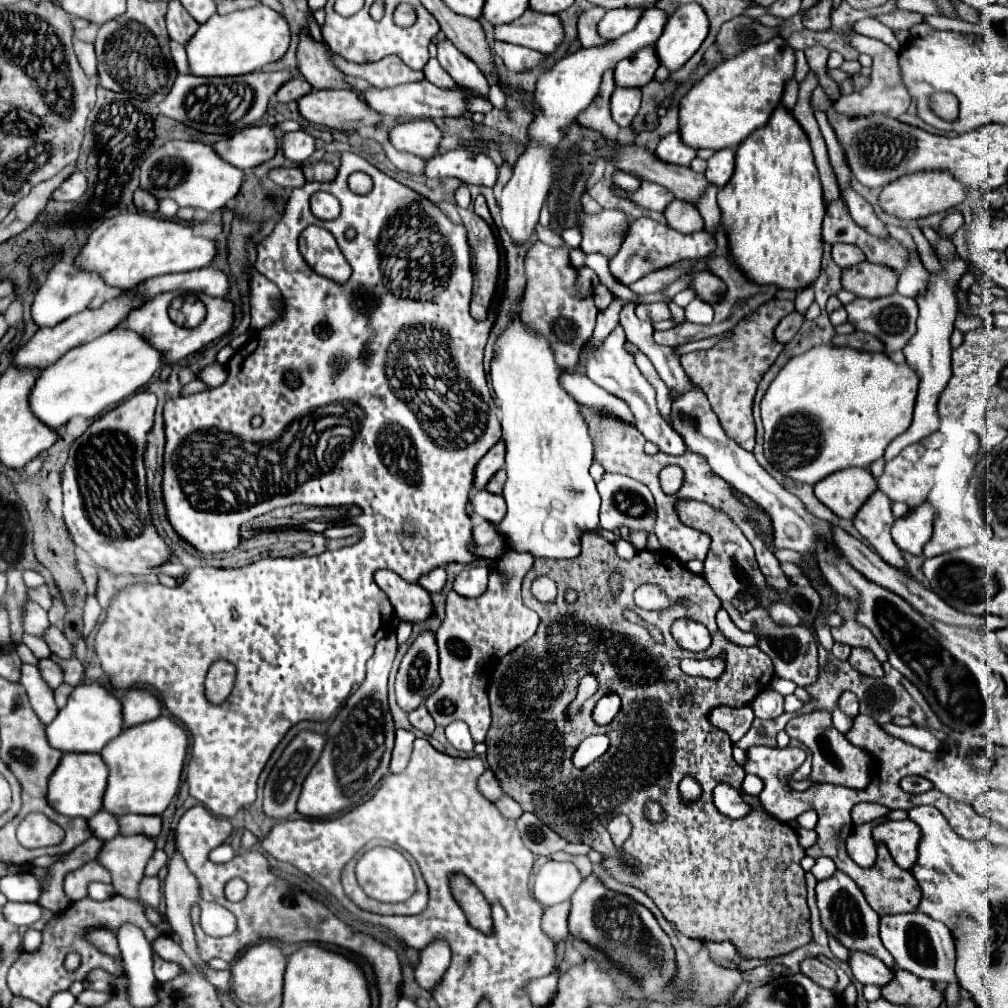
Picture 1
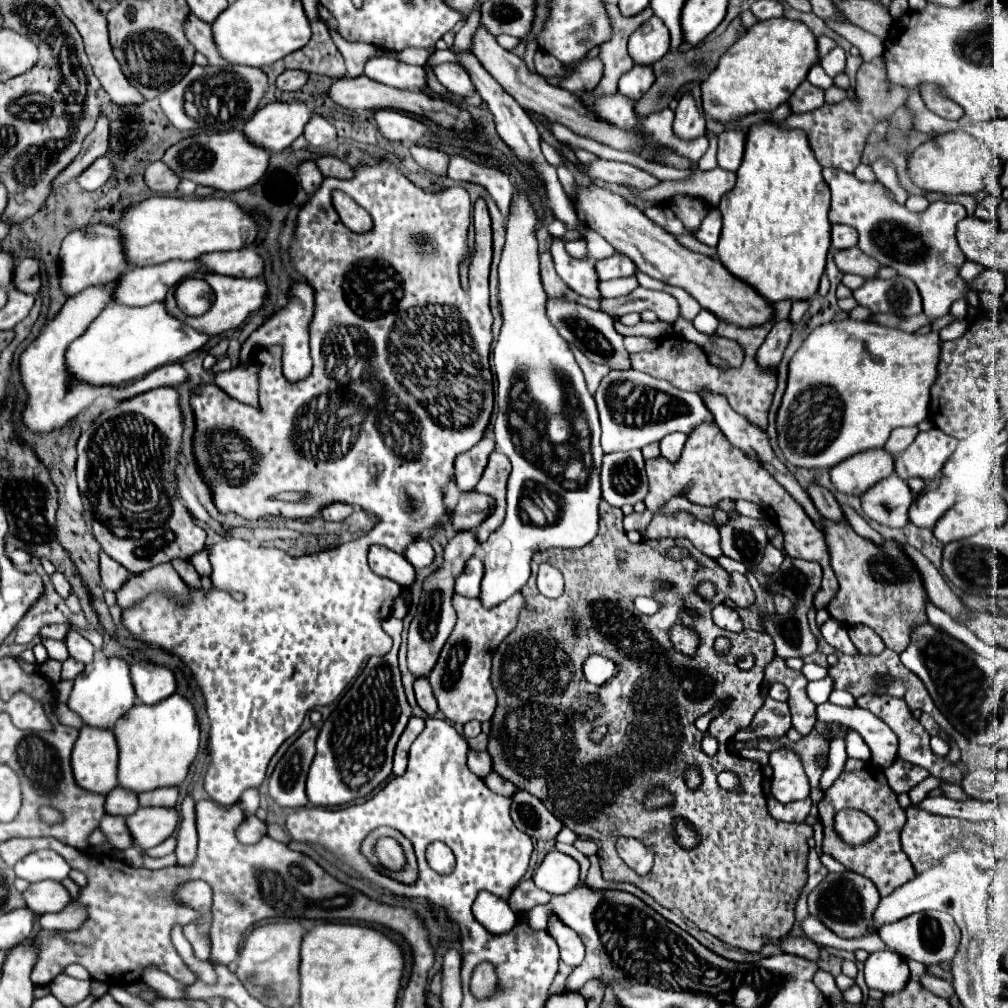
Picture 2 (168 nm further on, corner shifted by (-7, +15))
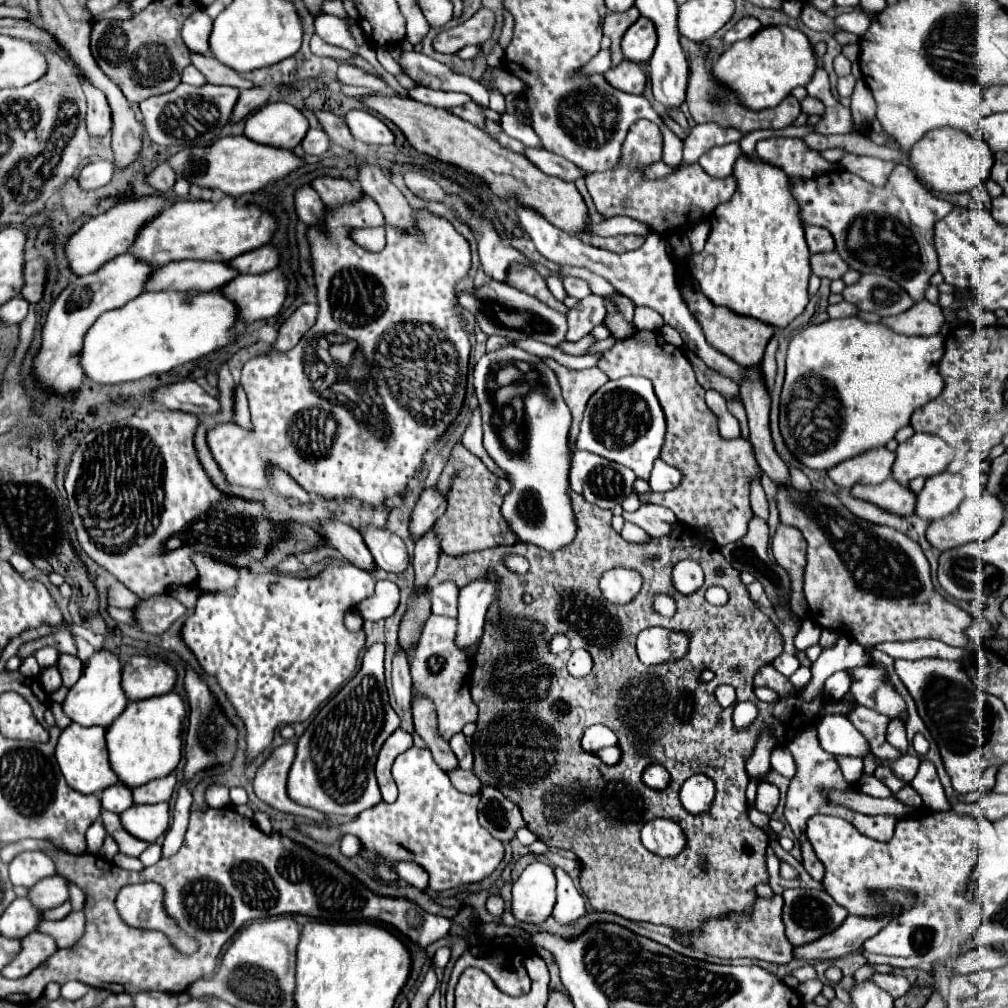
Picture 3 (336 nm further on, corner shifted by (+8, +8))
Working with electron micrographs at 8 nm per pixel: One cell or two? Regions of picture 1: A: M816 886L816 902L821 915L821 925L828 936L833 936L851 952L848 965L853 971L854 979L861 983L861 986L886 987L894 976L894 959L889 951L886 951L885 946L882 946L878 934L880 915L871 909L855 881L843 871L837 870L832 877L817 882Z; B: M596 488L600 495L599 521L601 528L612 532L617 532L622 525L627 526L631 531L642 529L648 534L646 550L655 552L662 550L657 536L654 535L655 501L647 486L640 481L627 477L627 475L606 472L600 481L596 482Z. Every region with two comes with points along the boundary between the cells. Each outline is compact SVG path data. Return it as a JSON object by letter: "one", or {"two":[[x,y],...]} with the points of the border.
{"A":{"two":[[851,952],[867,952],[882,960],[893,970]]},"B":"one"}

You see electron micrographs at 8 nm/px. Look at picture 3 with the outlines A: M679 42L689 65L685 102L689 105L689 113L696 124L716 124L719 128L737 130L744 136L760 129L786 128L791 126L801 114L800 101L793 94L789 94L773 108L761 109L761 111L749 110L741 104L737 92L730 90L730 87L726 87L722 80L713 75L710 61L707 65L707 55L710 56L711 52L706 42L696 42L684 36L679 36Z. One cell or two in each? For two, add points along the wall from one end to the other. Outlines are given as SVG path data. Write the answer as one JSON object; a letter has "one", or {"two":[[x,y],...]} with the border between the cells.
{"A":"one"}

